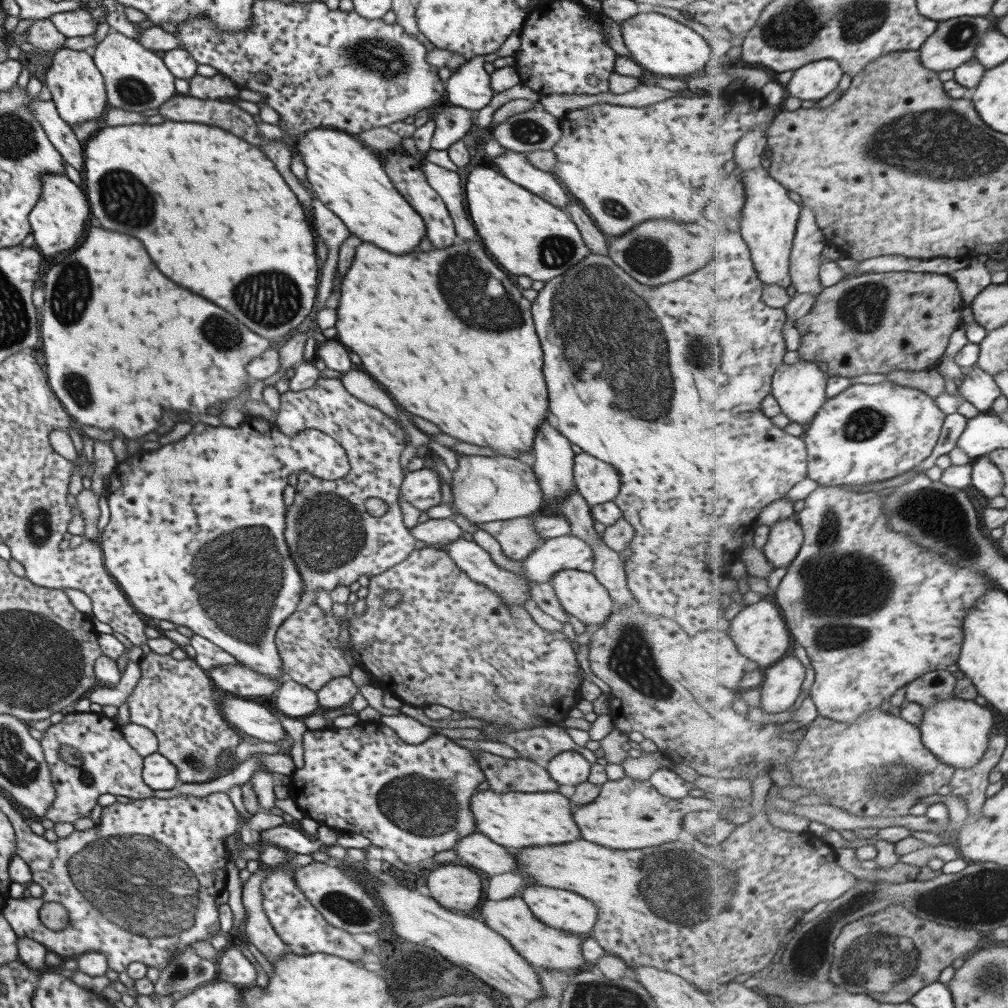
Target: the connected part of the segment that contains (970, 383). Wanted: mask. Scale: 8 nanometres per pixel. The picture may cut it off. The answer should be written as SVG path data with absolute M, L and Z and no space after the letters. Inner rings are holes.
M978 364L969 368L969 374L960 384L964 398L972 402L981 412L991 413L995 400L1002 390L992 374L985 372Z

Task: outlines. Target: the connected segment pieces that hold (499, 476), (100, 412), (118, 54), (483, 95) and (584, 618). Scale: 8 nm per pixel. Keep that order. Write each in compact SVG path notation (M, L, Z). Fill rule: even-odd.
M457 455L457 469L452 472L452 516L460 514L469 523L489 522L527 517L542 506L542 492L531 464L525 459L506 456Z
M95 226L88 227L85 231L85 238L83 238L79 247L66 256L67 260L64 258L47 269L45 278L40 281L44 301L41 307L41 323L38 326L38 331L41 337L41 350L45 357L46 381L57 400L63 405L65 412L75 420L76 427L95 426L95 428L100 428L103 431L113 428L117 431L115 435L123 434L126 443L128 440L135 440L147 434L147 432L161 430L161 428L151 430L155 426L157 418L159 418L159 408L187 410L187 412L193 412L193 415L203 414L206 413L205 411L209 406L236 397L240 390L247 386L247 380L250 379L244 369L246 364L267 349L271 339L249 332L243 324L239 324L233 316L229 316L219 306L211 304L209 300L177 286L177 284L173 284L171 280L167 280L153 266L153 262L145 254L143 246L133 236L121 234L121 232L109 232L109 230L103 230L103 228L95 228Z
M109 29L103 40L96 44L92 62L101 74L107 104L111 108L141 114L145 110L159 108L163 102L176 95L175 78L165 68L161 58L114 29Z
M477 55L452 70L451 76L444 82L447 100L452 106L479 110L493 98L489 76L483 69L483 57L484 55Z
M564 568L549 584L564 612L583 624L599 626L613 611L613 602L605 588L590 572Z

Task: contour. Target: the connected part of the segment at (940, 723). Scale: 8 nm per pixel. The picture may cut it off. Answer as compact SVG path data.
M948 698L937 701L926 709L920 728L922 741L935 756L952 767L970 769L980 763L982 756L987 752L990 736L994 730L995 714L985 708L985 705L976 704L972 700Z

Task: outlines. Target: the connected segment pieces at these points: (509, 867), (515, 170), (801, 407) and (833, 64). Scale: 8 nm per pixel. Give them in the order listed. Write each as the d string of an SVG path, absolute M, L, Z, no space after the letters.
M473 832L452 846L458 856L457 863L469 864L487 874L505 874L515 870L515 862L511 854L507 854L501 846L493 844L489 838Z
M506 150L501 155L492 158L501 175L521 188L537 194L549 204L563 208L568 203L568 193L552 174L533 168L523 153Z
M799 360L795 364L784 362L775 371L772 380L772 395L778 400L782 412L793 422L801 425L805 422L810 424L818 412L822 410L826 400L829 399L825 394L828 376L825 366L820 362L803 360Z
M819 60L799 68L785 85L791 97L817 101L829 96L839 86L844 74L837 60Z

